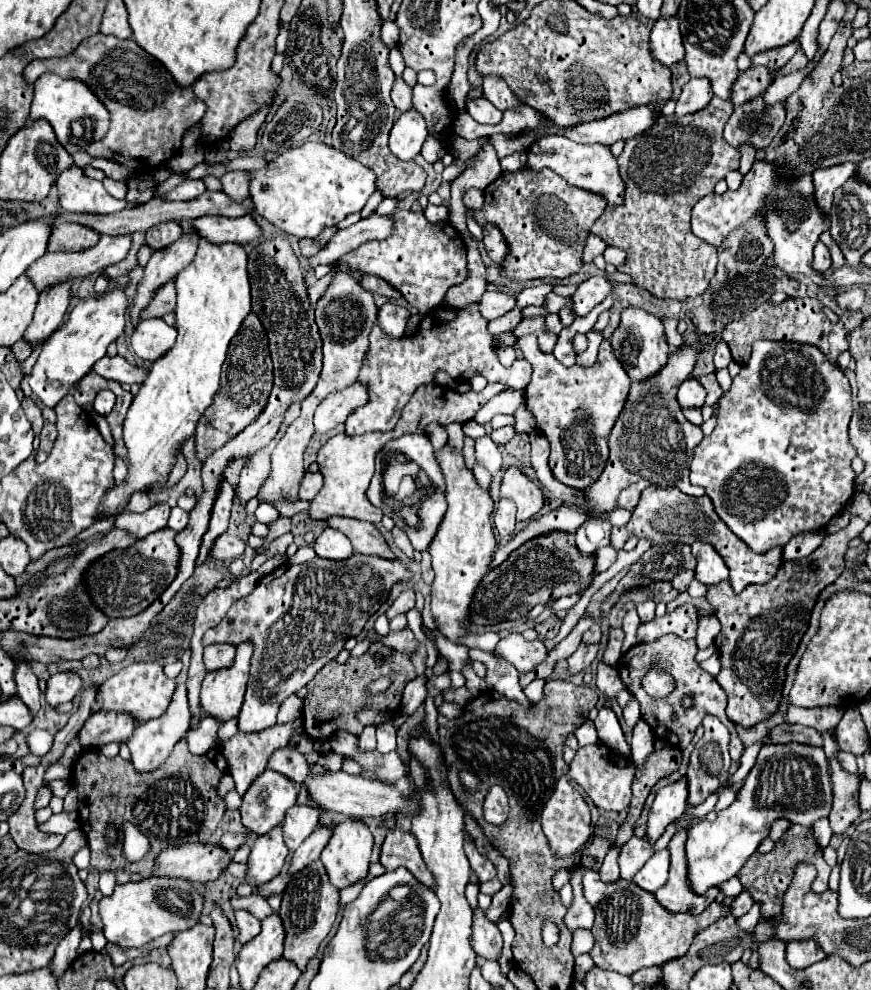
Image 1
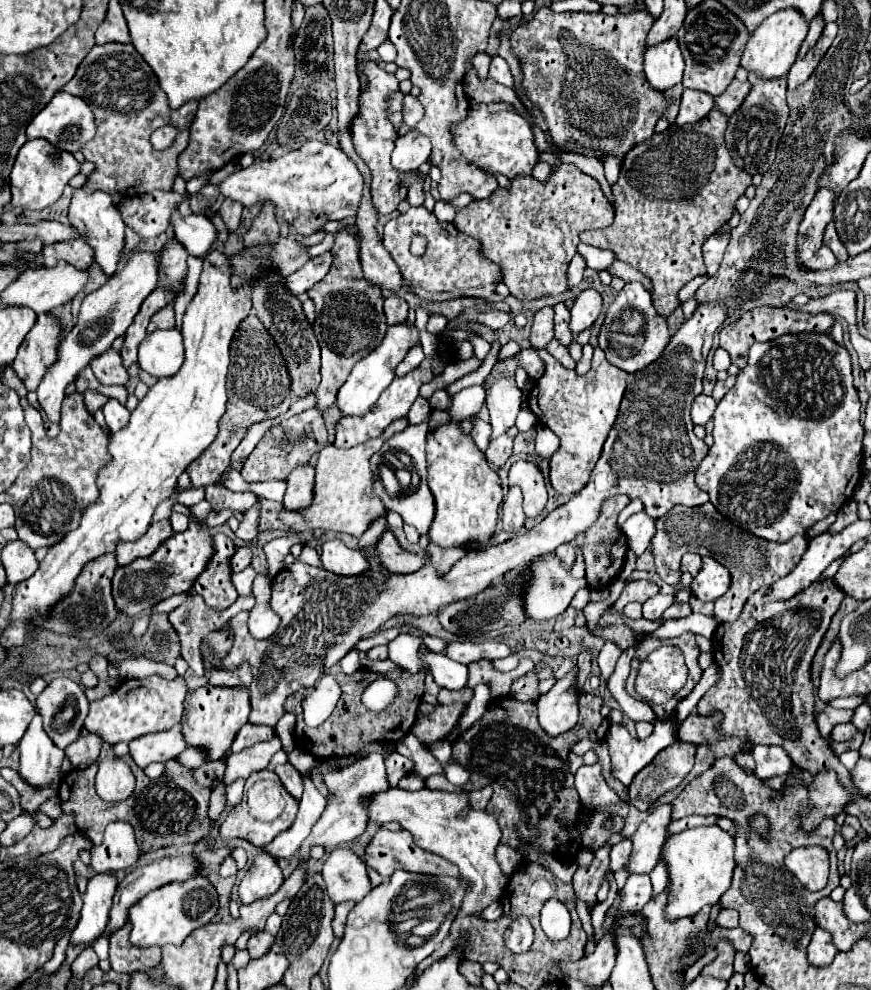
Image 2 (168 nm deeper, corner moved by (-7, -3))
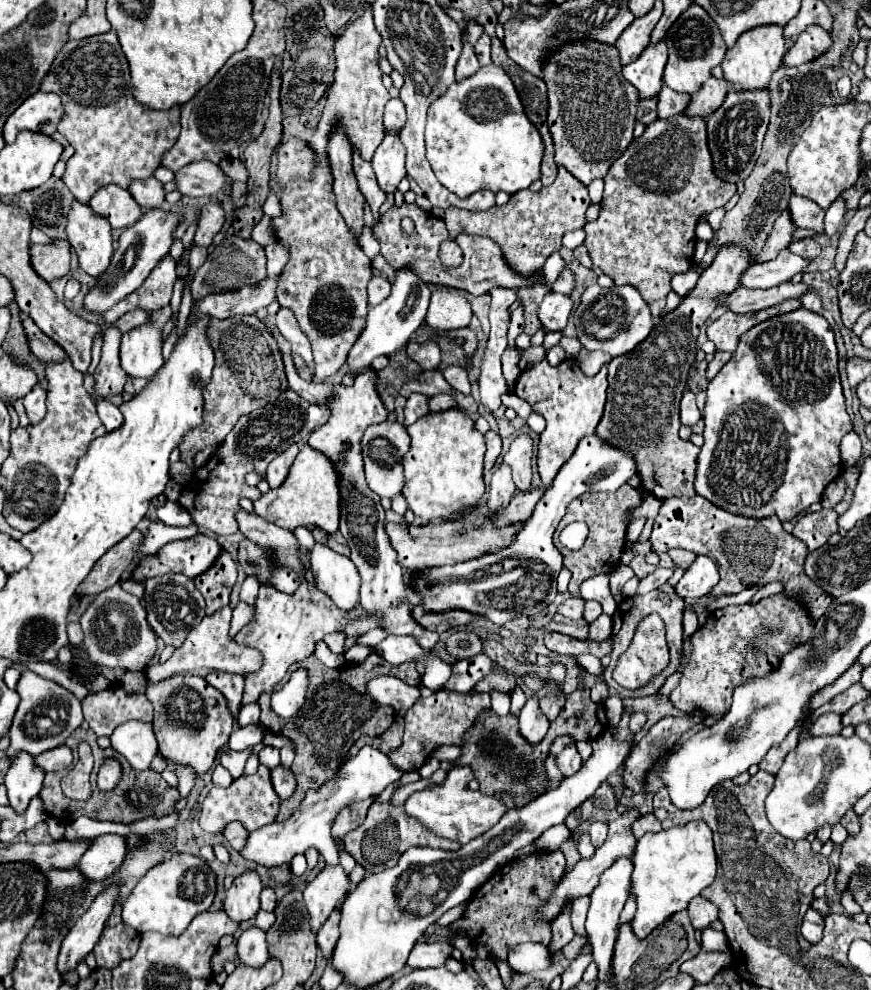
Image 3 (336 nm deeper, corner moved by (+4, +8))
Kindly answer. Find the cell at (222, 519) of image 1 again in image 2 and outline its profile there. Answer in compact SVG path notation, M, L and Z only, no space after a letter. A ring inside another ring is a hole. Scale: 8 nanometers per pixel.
M223 533L215 535L213 543L215 543L213 563L209 563L209 567L201 573L193 591L199 593L205 599L205 603L209 603L209 607L223 611L231 607L237 599L237 591L231 581L231 557L235 545Z

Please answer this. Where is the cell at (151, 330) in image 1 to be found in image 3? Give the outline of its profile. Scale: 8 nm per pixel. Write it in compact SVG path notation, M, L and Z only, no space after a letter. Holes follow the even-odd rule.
M168 305L158 312L150 314L150 320L140 328L134 328L122 336L120 360L122 368L132 378L150 378L156 370L164 364L162 358L162 344L164 336L162 330L172 316L172 309Z

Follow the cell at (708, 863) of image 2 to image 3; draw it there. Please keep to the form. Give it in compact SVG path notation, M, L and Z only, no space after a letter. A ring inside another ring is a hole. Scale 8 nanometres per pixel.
M704 820L674 826L670 830L644 834L634 852L632 894L638 900L632 928L636 936L648 936L668 916L686 910L688 902L698 896L716 876L716 852L712 844L712 830Z

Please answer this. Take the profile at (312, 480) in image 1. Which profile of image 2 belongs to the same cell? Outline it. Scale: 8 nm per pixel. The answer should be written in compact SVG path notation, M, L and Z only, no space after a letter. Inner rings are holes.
M297 465L287 475L287 491L283 499L285 509L299 511L301 507L307 507L311 503L313 479L315 479L315 469L311 465Z

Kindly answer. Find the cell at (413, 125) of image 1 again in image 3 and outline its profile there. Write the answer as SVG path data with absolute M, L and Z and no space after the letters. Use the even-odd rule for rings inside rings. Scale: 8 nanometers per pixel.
M386 134L386 138L376 148L374 158L372 158L372 168L374 168L376 180L386 194L392 194L396 190L396 186L400 184L400 180L406 176L404 158L406 158L406 148L400 142L400 136Z

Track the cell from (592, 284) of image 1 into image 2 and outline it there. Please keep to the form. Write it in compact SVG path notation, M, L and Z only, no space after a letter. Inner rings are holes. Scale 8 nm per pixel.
M585 289L583 293L577 295L573 307L569 309L571 319L569 319L569 331L573 335L589 329L593 325L593 321L597 319L597 315L601 313L601 295L593 289Z

